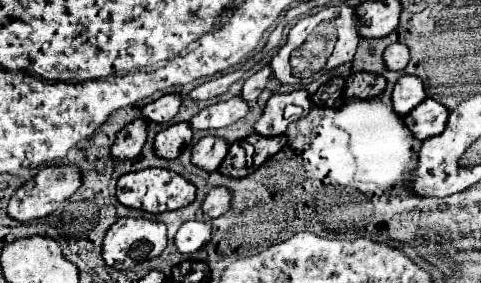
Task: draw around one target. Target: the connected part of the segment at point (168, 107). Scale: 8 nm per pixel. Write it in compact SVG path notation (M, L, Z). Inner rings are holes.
M163 94L155 102L143 106L143 118L151 122L169 122L181 108L181 94Z

